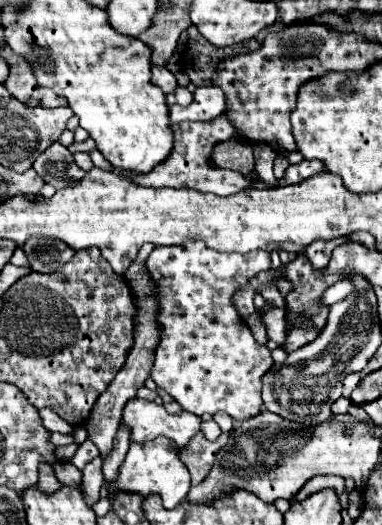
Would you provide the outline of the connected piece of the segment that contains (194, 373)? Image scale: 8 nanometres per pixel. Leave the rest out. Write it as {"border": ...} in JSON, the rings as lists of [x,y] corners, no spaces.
{"border":[[[204,242],[156,246],[150,252],[146,270],[158,290],[156,322],[160,326],[152,380],[186,412],[212,416],[222,410],[236,420],[246,420],[262,410],[260,378],[274,362],[270,350],[254,340],[254,334],[238,316],[232,298],[236,290],[266,268],[270,268],[268,252],[222,254],[206,248]]]}

